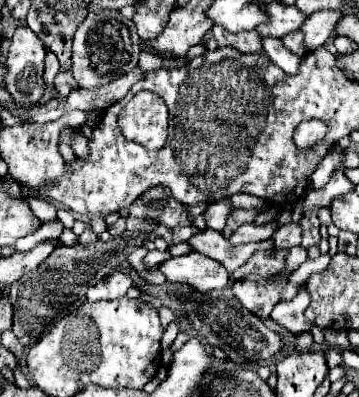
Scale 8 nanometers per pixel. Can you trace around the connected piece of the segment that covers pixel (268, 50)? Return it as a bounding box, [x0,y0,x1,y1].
[261,36,301,74]

